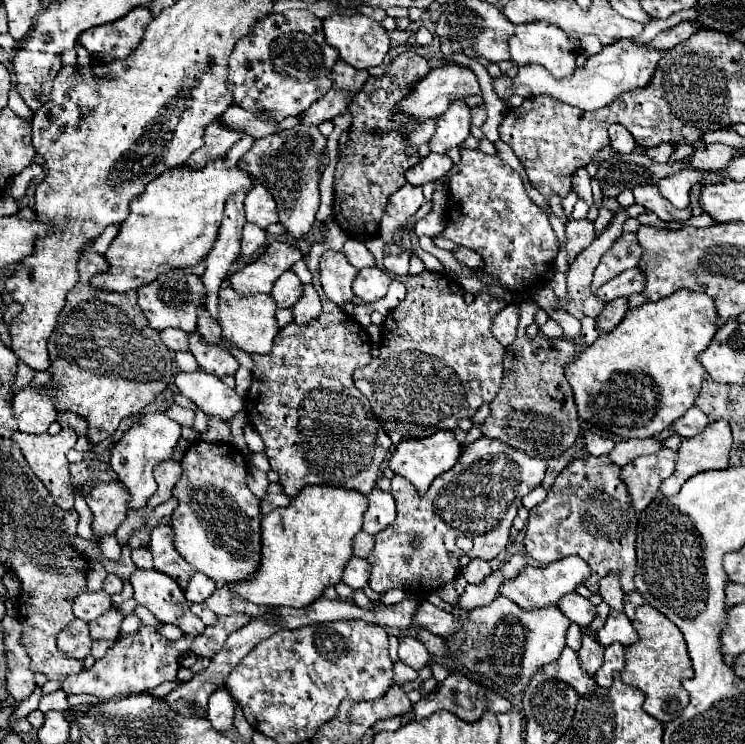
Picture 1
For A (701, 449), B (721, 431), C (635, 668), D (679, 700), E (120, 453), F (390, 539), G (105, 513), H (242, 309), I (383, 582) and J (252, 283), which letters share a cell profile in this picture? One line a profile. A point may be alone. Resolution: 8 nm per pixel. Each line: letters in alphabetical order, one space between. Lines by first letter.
A B
C D
E
F I
G
H
J

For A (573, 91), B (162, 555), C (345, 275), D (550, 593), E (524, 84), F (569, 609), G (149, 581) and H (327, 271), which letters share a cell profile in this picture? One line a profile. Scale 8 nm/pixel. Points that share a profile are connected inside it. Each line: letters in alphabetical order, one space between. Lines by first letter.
A E
B
C H
D
F
G

